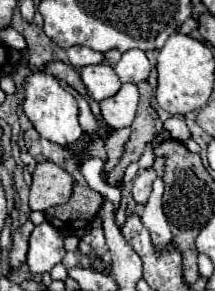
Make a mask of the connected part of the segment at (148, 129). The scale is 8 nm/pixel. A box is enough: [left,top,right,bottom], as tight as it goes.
[107,82,163,184]

